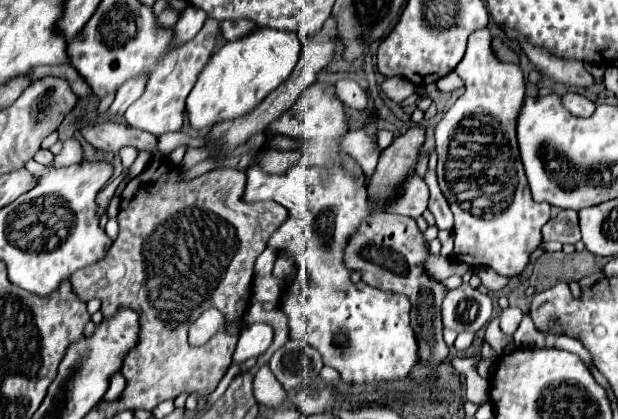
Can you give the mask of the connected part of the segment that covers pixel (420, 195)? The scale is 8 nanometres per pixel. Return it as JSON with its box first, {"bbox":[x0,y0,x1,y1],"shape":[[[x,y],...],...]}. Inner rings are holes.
{"bbox":[387,173,429,219],"shape":[[[413,173],[407,179],[407,185],[405,185],[399,201],[395,205],[391,205],[387,211],[399,213],[399,215],[409,215],[409,217],[417,219],[427,209],[427,201],[429,201],[429,187],[417,173]]]}

